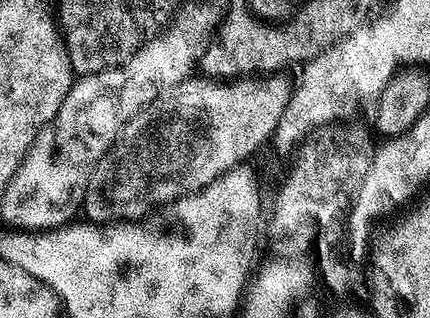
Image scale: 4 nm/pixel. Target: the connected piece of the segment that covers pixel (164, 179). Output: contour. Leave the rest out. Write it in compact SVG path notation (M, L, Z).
M189 76L166 88L124 125L115 146L100 159L88 176L82 214L92 224L139 222L161 206L167 208L179 198L197 194L223 174L247 163L248 157L276 133L276 125L288 103L290 82L284 76L264 76L259 80L213 80Z

